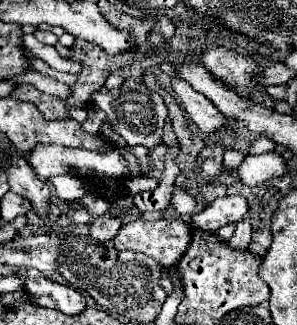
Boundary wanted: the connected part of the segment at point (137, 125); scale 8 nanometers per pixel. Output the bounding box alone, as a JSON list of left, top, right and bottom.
[94,80,168,150]

